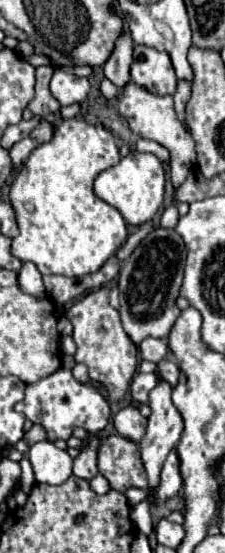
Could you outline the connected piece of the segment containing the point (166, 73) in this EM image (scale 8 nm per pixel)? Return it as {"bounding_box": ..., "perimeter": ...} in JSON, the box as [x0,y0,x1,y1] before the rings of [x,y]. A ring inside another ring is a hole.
{"bounding_box":[131,45,177,95],"perimeter":[[[135,45],[133,49],[131,81],[155,95],[173,95],[177,85],[169,55],[145,45]]]}

